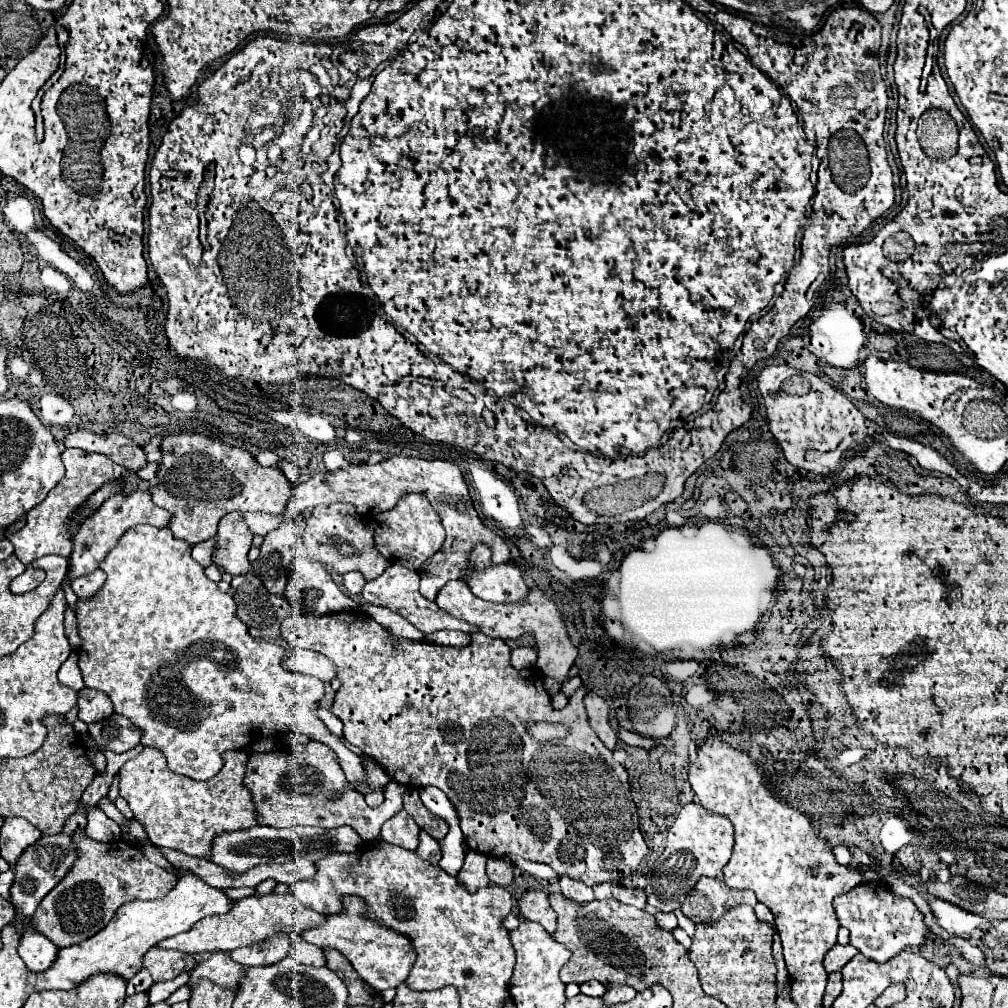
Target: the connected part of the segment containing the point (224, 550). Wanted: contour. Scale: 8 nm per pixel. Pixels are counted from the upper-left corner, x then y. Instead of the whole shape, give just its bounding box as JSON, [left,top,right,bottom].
[212,513,254,575]

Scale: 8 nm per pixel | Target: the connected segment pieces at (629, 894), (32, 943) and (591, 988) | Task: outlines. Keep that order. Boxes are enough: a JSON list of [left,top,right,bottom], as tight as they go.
[[612,883,648,909],[18,931,58,973],[580,981,606,997]]

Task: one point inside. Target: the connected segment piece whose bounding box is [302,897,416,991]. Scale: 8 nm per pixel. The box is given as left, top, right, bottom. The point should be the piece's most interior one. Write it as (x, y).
(379, 956)

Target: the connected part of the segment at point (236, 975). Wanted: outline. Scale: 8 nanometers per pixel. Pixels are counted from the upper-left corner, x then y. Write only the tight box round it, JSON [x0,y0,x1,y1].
[188,953,246,989]

